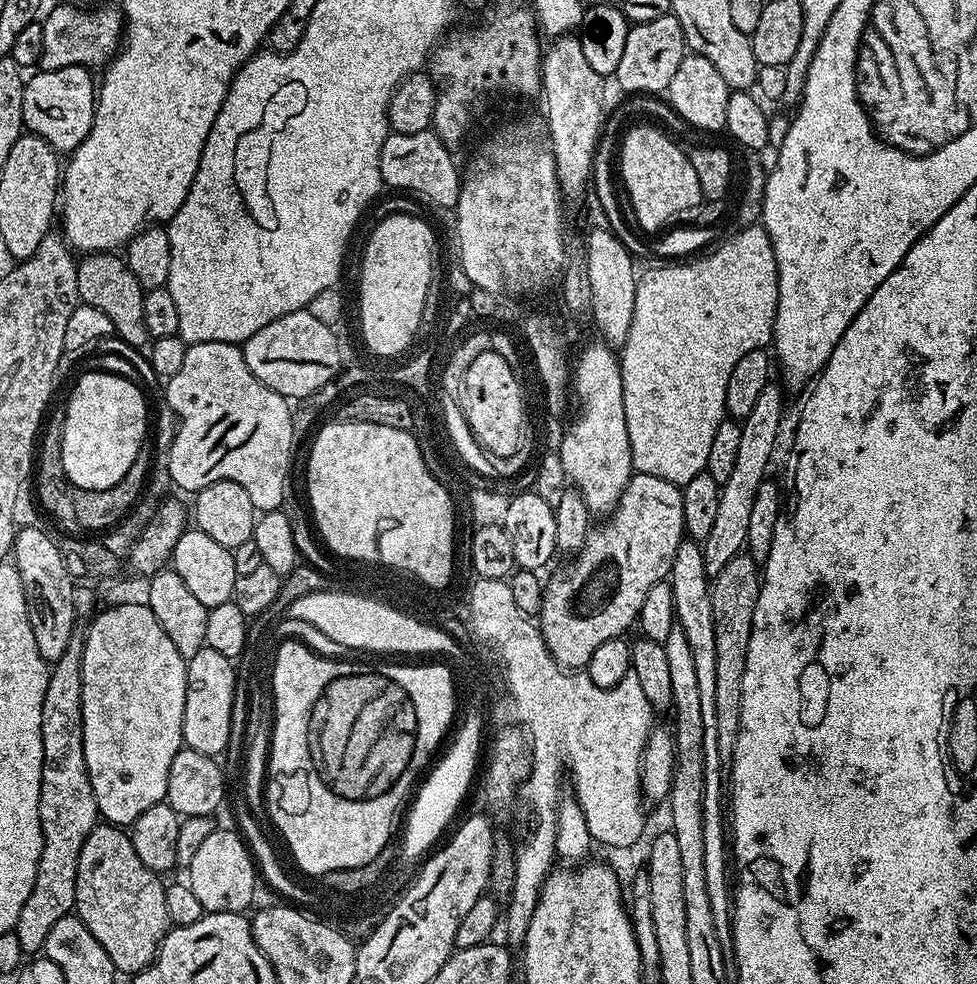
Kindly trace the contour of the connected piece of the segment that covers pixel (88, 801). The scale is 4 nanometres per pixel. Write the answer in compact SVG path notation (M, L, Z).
M73 634L70 646L66 646L66 654L54 665L51 665L46 682L46 698L42 698L42 782L40 785L40 833L44 839L42 858L38 862L38 874L33 878L34 890L30 890L30 898L26 900L18 916L13 931L18 934L18 942L25 955L34 956L43 951L46 936L50 927L58 919L69 915L76 903L76 879L78 878L78 858L82 854L82 846L88 835L95 830L98 823L96 799L90 786L90 774L86 770L84 757L84 727L82 726L82 654L84 653L84 637Z

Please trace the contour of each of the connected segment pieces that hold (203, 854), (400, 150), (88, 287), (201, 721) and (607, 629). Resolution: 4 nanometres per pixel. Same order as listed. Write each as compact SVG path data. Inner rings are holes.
M224 826L217 827L210 838L202 841L202 847L194 853L194 858L186 865L186 882L194 890L198 902L202 902L205 913L238 912L252 904L256 896L258 867L239 831L227 832Z
M429 130L418 134L392 132L380 151L380 173L385 185L400 192L413 192L440 208L455 209L460 197L461 169L451 156L449 145L442 143L436 133Z
M110 252L88 254L77 263L80 303L94 306L94 310L102 310L102 314L106 314L106 318L114 322L114 333L119 339L132 348L144 350L150 344L144 309L146 290L140 285L138 278L134 278L127 263L118 257L119 255Z
M204 647L186 661L188 685L186 706L182 718L183 747L198 750L213 758L227 753L230 743L231 712L234 710L237 665L227 660L218 650ZM221 752L221 754L219 753Z
M636 472L629 478L614 511L599 523L597 528L596 525L589 527L584 545L569 559L572 561L561 572L554 573L549 580L547 578L543 585L538 627L550 654L567 670L587 669L590 654L594 654L602 642L623 637L624 631L639 621L642 602L646 602L650 586L669 579L674 554L678 554L678 546L686 539L682 491L662 478Z

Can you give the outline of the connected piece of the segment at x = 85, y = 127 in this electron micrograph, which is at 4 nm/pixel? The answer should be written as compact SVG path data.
M66 66L62 70L50 70L49 72L40 70L32 75L29 75L27 77L26 83L24 85L24 93L22 94L22 118L24 119L25 129L27 129L27 131L31 133L31 135L45 140L45 142L48 143L48 145L51 146L52 149L55 150L58 154L71 154L75 152L77 146L79 146L79 144L81 144L81 142L83 142L83 140L86 138L86 134L90 134L90 126L92 125L92 119L94 118L94 114L96 113L98 84L95 79L92 81L93 73L89 71L89 69L82 66Z

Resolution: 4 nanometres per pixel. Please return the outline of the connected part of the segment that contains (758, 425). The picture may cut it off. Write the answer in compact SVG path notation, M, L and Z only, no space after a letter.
M769 382L762 394L758 394L754 410L750 410L750 414L743 417L740 424L742 439L738 445L738 459L734 462L730 478L726 478L726 482L720 485L714 526L702 541L704 566L709 577L717 576L722 566L730 562L730 558L745 551L748 542L746 530L750 527L750 513L754 511L754 494L758 494L758 486L769 475L768 463L772 460L772 451L776 448L776 435L780 432L780 419L784 416L783 394L785 395L779 383Z

